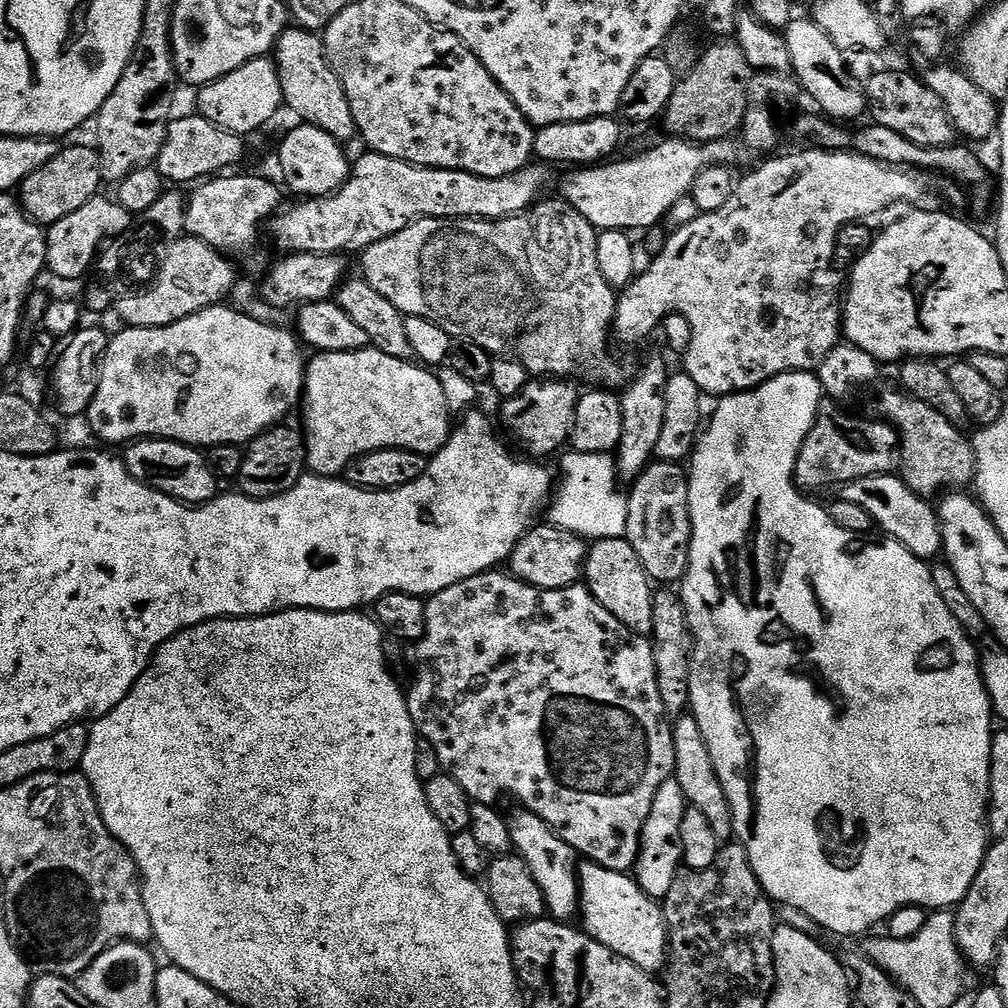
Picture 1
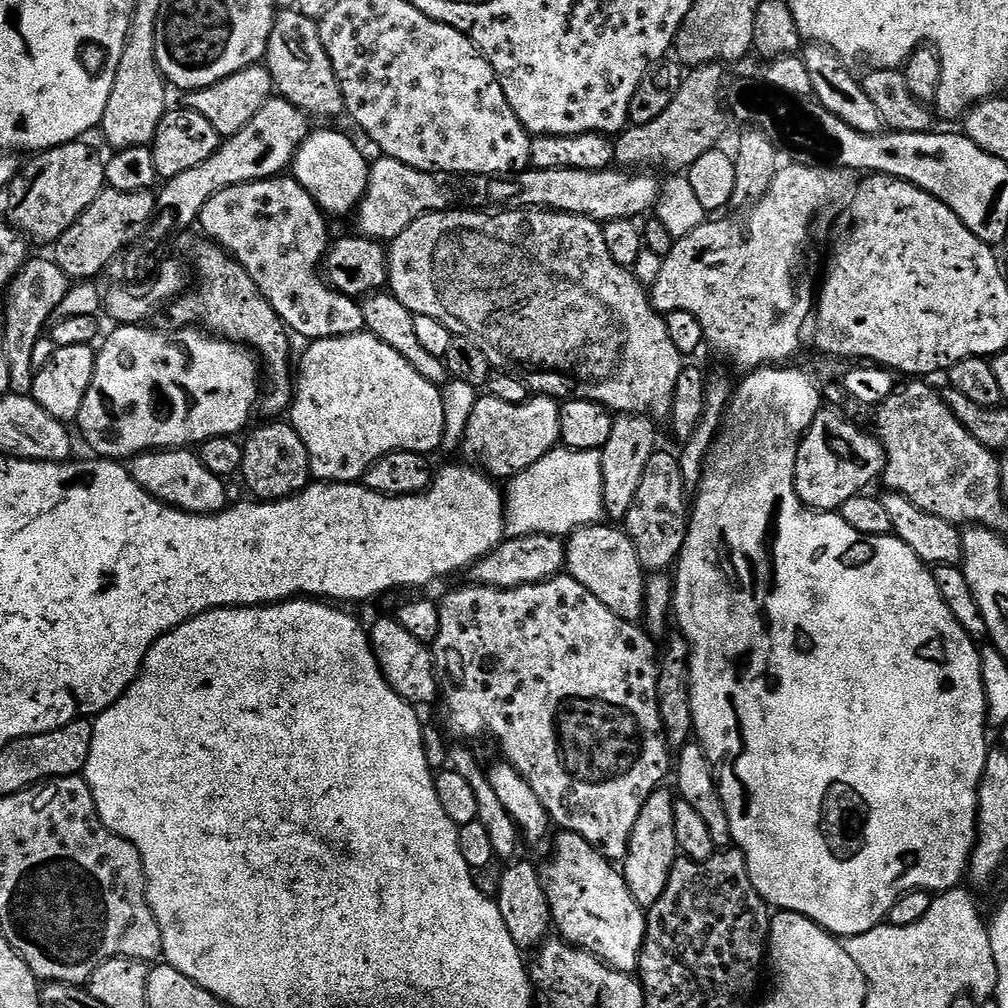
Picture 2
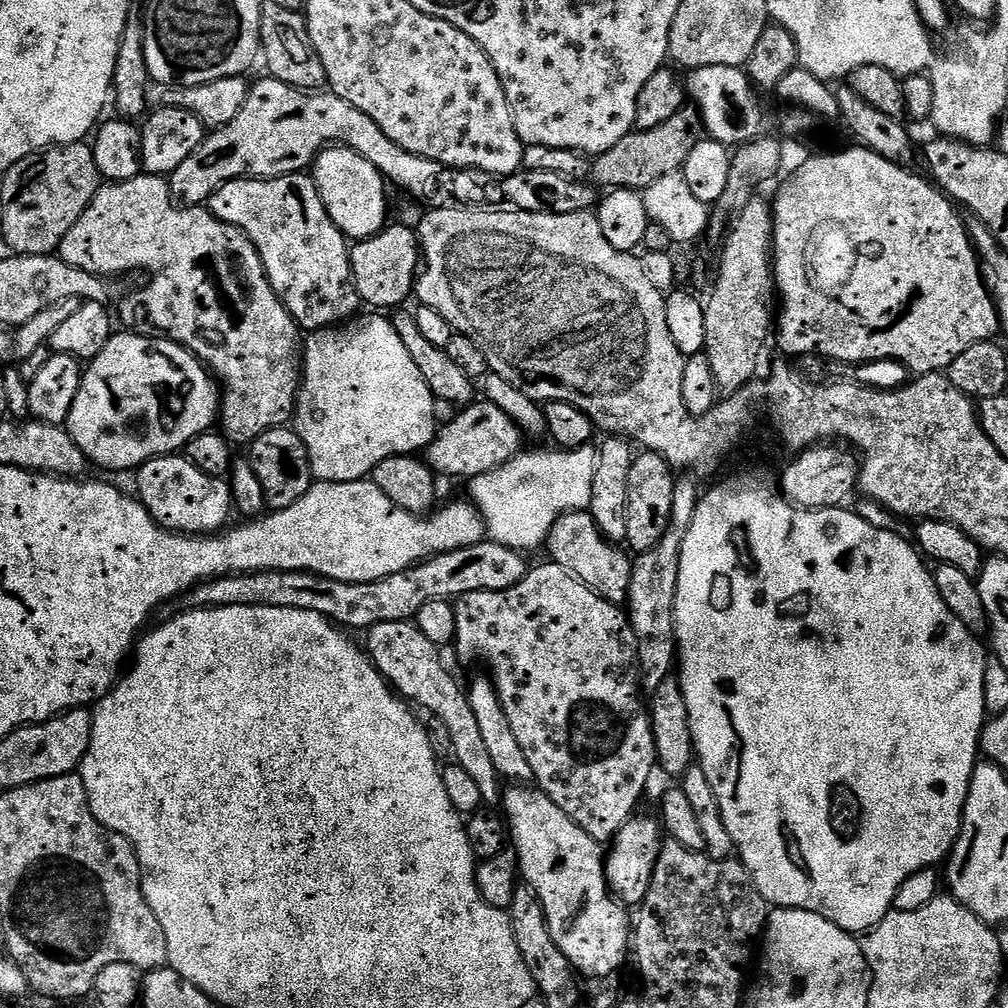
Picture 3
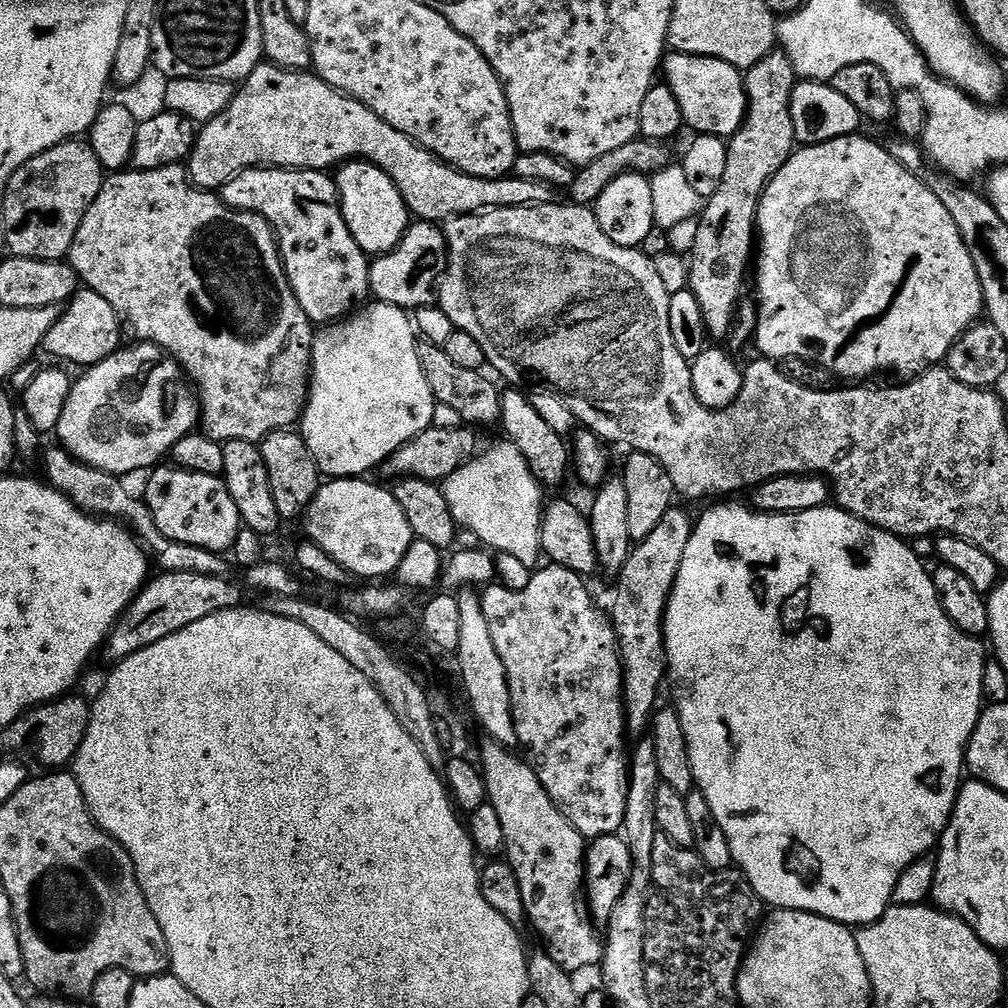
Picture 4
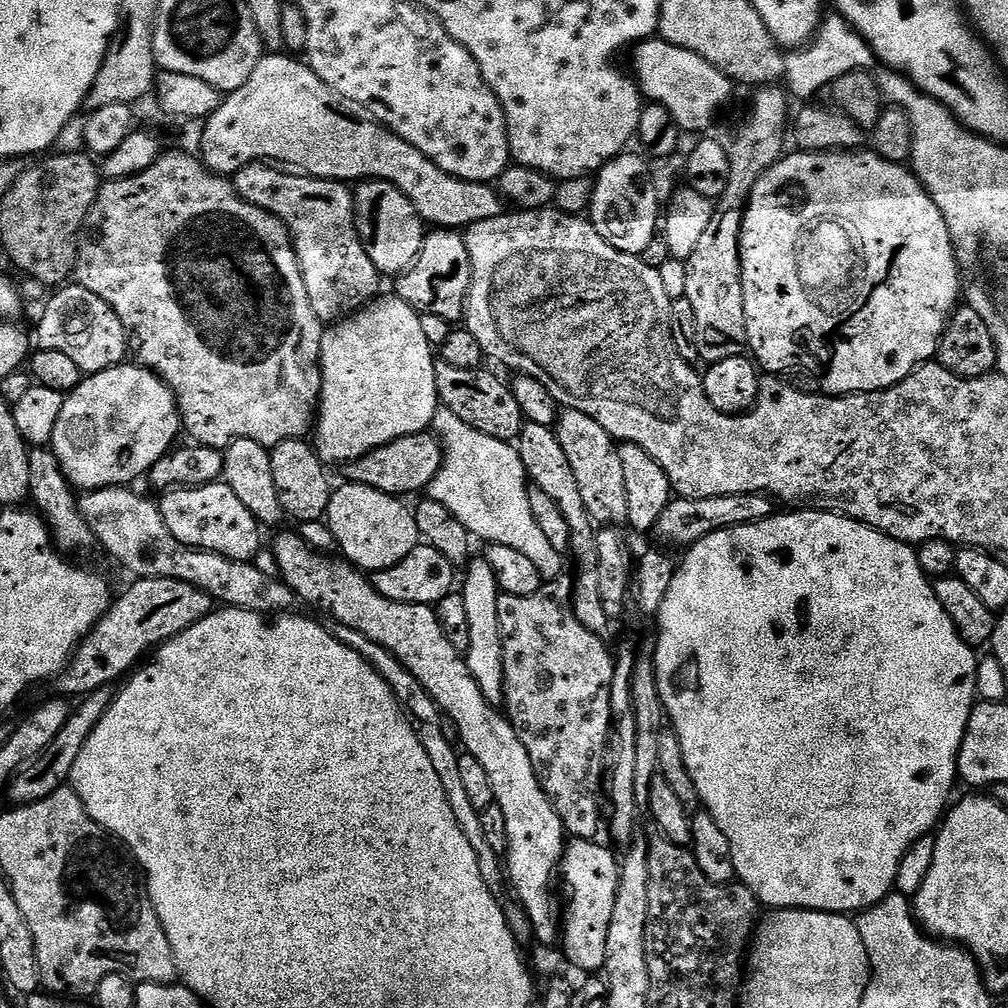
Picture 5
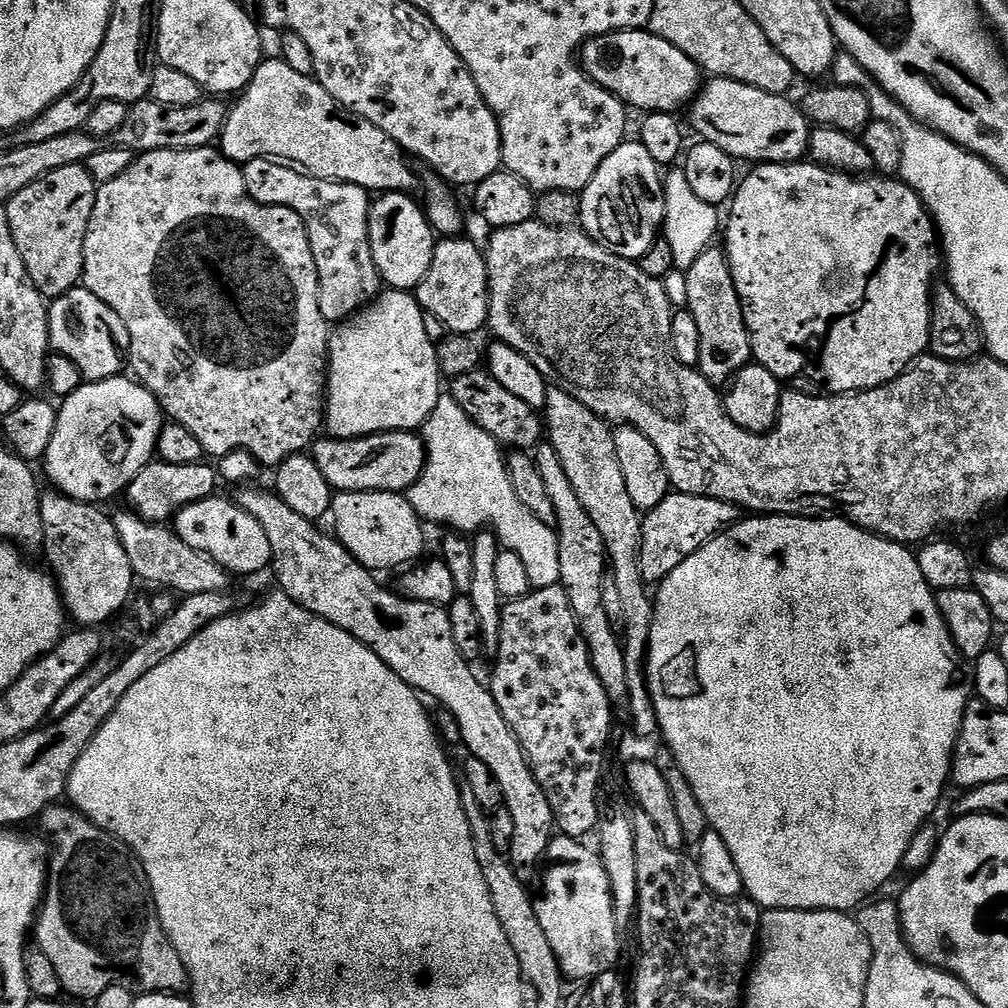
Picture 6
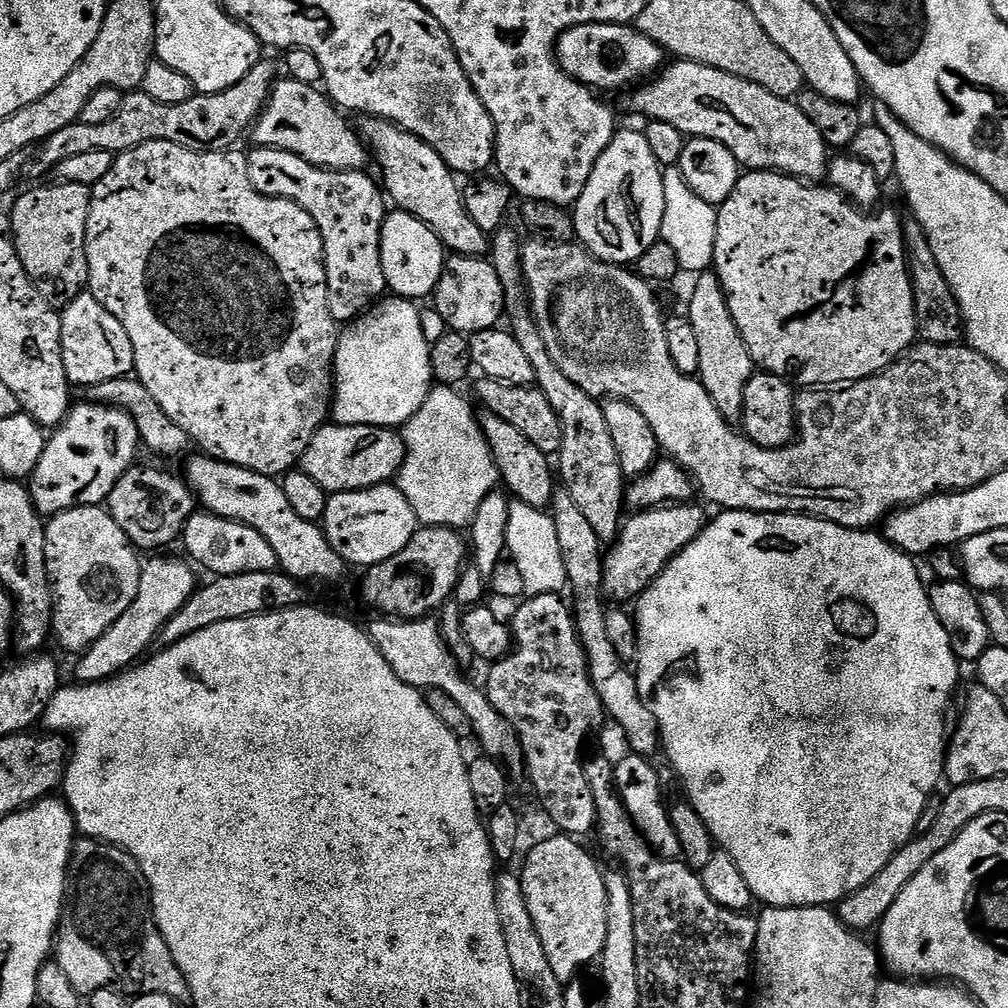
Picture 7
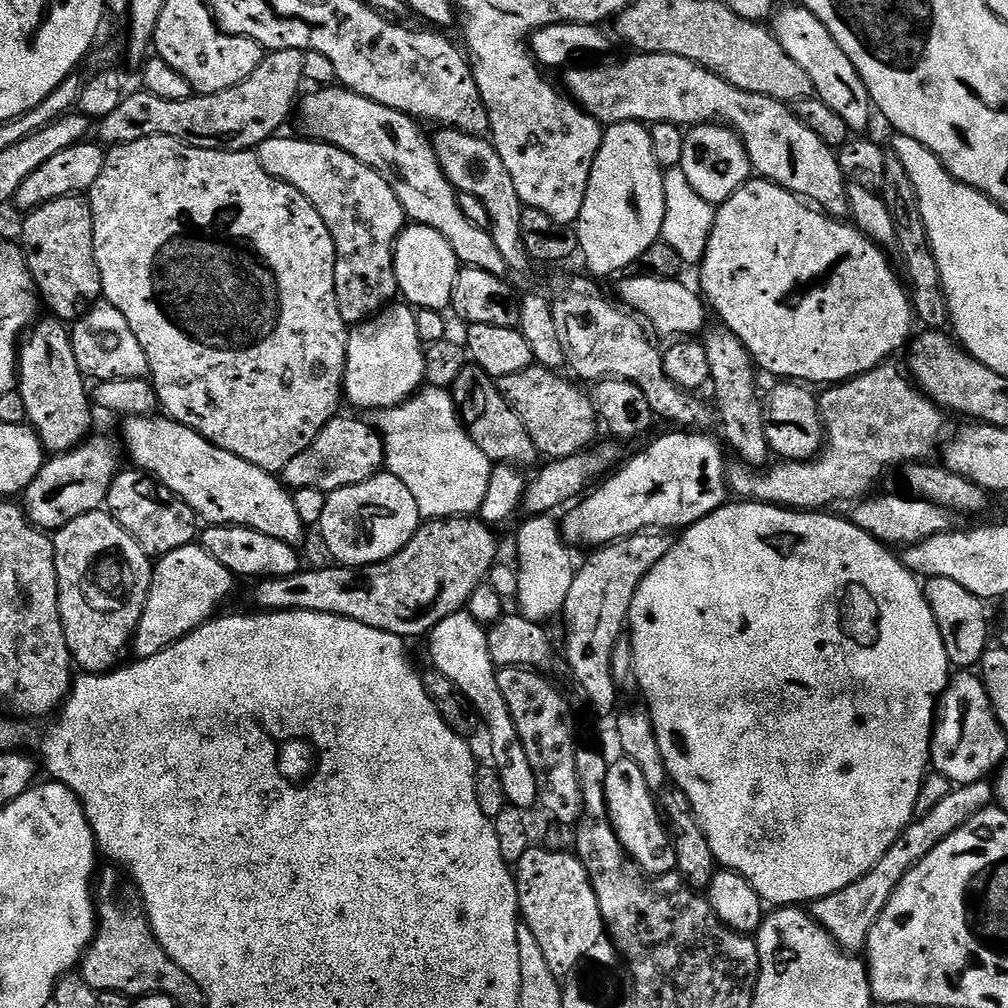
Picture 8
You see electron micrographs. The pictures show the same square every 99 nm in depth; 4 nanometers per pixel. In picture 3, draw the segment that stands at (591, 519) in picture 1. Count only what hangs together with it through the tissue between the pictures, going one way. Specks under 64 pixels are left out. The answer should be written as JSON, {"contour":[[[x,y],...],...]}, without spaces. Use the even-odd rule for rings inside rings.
{"contour":[[[585,446],[583,448],[574,448],[571,450],[552,450],[556,452],[528,452],[515,456],[510,462],[506,462],[502,466],[498,466],[494,470],[490,470],[486,474],[478,474],[471,477],[470,484],[472,484],[472,496],[470,496],[471,503],[476,505],[476,509],[480,512],[480,517],[484,519],[484,527],[486,529],[487,539],[498,542],[502,546],[510,546],[515,552],[523,552],[525,554],[531,553],[531,548],[536,548],[547,541],[550,530],[554,526],[554,522],[562,514],[567,512],[583,512],[589,507],[591,502],[591,491],[594,485],[594,474],[597,464],[597,449],[592,446]]]}

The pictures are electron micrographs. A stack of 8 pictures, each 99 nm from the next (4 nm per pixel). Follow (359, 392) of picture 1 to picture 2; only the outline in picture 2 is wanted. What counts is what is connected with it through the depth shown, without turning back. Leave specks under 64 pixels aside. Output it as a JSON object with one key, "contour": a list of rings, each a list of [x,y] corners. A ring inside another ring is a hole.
{"contour":[[[367,330],[355,332],[349,336],[331,336],[325,340],[314,340],[307,347],[304,357],[300,360],[300,372],[298,368],[298,375],[294,380],[294,395],[290,405],[290,423],[292,429],[298,434],[298,438],[302,438],[302,442],[306,446],[310,458],[310,470],[317,481],[354,484],[363,481],[374,461],[386,454],[398,450],[432,454],[435,448],[439,449],[443,445],[444,419],[442,418],[440,388],[435,384],[426,382],[426,378],[422,378],[422,374],[418,374],[418,370],[414,370],[414,366],[410,366],[410,362],[406,362],[406,358],[402,358],[402,354],[398,354],[398,350],[390,350],[390,346],[386,346],[386,342],[382,342]]]}

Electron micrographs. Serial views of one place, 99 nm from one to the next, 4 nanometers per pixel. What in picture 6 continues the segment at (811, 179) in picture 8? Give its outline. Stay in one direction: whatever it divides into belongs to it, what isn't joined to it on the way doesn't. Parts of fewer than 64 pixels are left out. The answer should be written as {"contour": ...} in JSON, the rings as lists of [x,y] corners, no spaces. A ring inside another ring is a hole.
{"contour":[[[721,76],[709,79],[697,92],[695,100],[687,109],[687,123],[697,132],[701,141],[718,146],[737,162],[756,160],[760,164],[795,164],[808,156],[808,137],[810,121],[799,107],[791,104],[788,96],[766,94],[766,90],[758,90],[754,86],[746,86],[742,82],[727,80]]]}

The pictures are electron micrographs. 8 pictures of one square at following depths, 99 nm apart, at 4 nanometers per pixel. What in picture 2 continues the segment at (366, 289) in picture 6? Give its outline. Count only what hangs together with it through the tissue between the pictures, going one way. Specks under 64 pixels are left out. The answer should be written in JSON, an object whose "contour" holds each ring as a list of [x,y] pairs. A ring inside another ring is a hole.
{"contour":[[[288,174],[273,176],[271,180],[255,180],[249,184],[232,184],[223,188],[214,198],[202,206],[198,228],[205,232],[207,239],[219,244],[229,252],[254,278],[254,286],[274,306],[278,318],[289,333],[305,336],[305,341],[325,340],[331,336],[349,336],[365,331],[360,304],[342,294],[328,283],[322,275],[322,265],[330,247],[326,213],[314,202],[314,198]]]}

